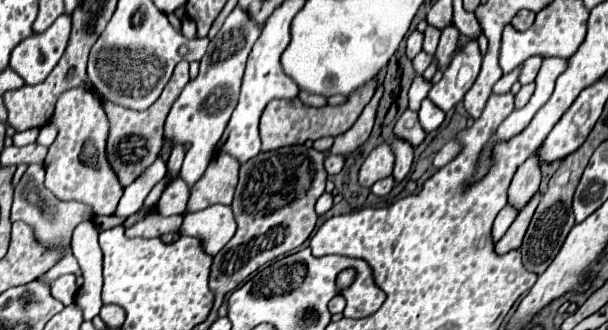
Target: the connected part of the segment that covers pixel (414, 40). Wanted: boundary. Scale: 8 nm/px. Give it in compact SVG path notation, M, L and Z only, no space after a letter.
M413 31L407 39L407 59L413 59L421 51L421 43L423 43L423 33Z

